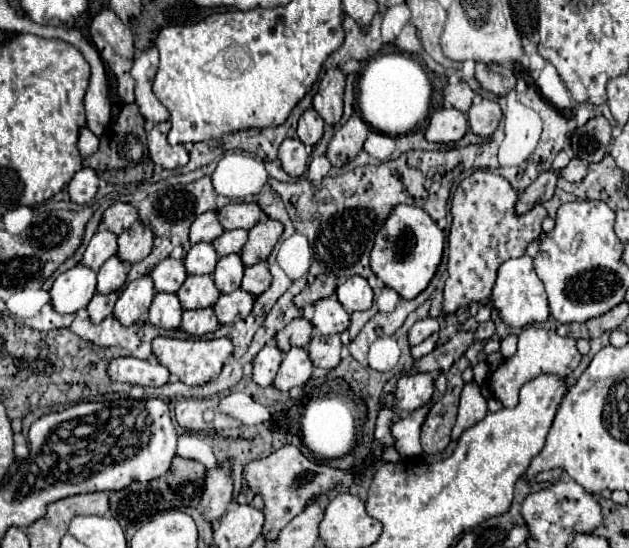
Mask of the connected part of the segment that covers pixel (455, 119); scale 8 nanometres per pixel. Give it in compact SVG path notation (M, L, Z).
M443 108L437 110L427 124L425 130L425 138L429 142L457 142L465 136L467 132L467 118L463 112L455 110L455 108Z

